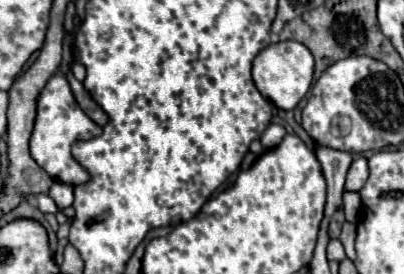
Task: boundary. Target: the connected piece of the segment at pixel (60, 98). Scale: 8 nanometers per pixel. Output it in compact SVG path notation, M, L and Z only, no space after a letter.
M63 74L51 76L51 80L45 84L37 100L37 118L35 118L35 130L31 136L33 160L57 182L63 182L69 186L85 184L91 180L91 176L81 164L77 164L77 160L73 160L71 146L75 140L89 140L99 136L101 132L103 132L101 126L97 126L75 102L67 78Z

